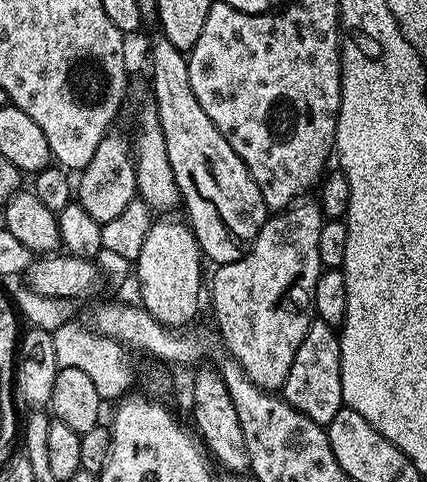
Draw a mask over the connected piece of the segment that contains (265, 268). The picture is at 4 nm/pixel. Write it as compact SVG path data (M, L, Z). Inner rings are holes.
M301 198L295 204L269 215L260 233L244 253L241 260L219 265L212 276L211 315L216 315L216 328L228 347L231 359L248 375L250 382L267 392L283 389L286 374L294 362L294 354L304 341L310 323L310 309L314 286L318 282L322 265L318 258L318 234L325 222L325 215L315 199Z

